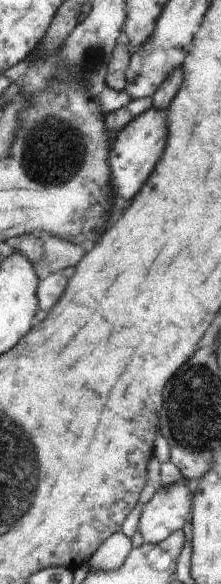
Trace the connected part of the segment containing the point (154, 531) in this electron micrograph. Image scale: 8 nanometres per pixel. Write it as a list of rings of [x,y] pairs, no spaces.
[[[180,481],[159,489],[145,504],[139,530],[145,542],[161,544],[194,520],[196,484]]]

